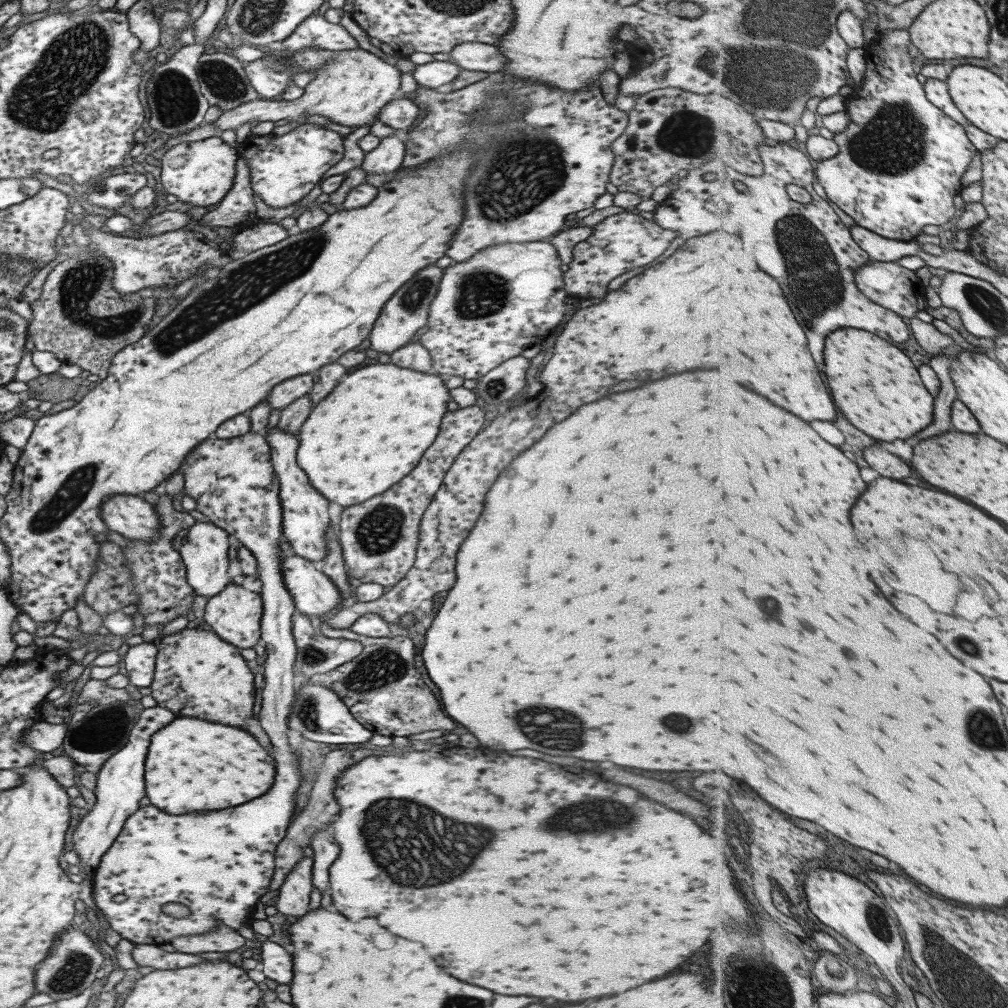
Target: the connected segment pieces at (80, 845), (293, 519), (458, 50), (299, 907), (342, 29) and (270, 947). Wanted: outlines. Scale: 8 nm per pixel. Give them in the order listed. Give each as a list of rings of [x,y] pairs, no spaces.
[[[158,705],[145,708],[130,731],[128,742],[124,744],[124,748],[116,754],[112,754],[97,772],[96,790],[92,791],[80,782],[74,784],[80,790],[81,797],[86,800],[87,807],[86,814],[81,817],[81,821],[72,835],[72,844],[74,844],[72,848],[80,858],[78,862],[80,874],[83,877],[86,876],[91,883],[94,883],[94,872],[100,864],[100,858],[106,854],[112,843],[118,838],[126,819],[140,808],[140,800],[146,796],[144,762],[152,735],[160,728],[164,728],[164,724],[170,724],[174,718],[176,716],[168,708]]]
[[[278,426],[265,432],[266,440],[270,445],[271,461],[280,484],[280,504],[282,504],[282,535],[294,554],[318,564],[328,555],[326,530],[332,524],[328,513],[329,500],[320,496],[311,486],[306,472],[298,466],[298,438],[296,434],[282,432]]]
[[[462,43],[449,52],[451,61],[461,69],[474,72],[496,73],[504,67],[504,54],[497,45]]]
[[[304,856],[298,864],[292,866],[284,884],[279,888],[279,894],[274,902],[277,912],[288,916],[304,916],[310,912],[310,894],[314,890],[313,859]]]
[[[316,14],[304,19],[293,33],[282,41],[282,46],[293,51],[304,47],[320,47],[335,52],[359,48],[358,41],[346,26],[329,22],[324,16]]]
[[[266,940],[261,945],[262,962],[259,968],[267,978],[278,984],[290,984],[294,978],[292,956],[280,944]]]

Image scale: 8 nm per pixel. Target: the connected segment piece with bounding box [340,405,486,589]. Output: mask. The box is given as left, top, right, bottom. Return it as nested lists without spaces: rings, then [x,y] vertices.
[[[478,405],[448,409],[440,421],[436,442],[430,445],[428,452],[424,452],[424,458],[408,476],[386,492],[362,504],[344,508],[340,522],[340,546],[350,578],[358,578],[362,583],[375,583],[386,589],[403,580],[416,559],[422,515],[443,484],[443,478],[456,457],[482,430],[486,420],[484,416],[483,407]]]

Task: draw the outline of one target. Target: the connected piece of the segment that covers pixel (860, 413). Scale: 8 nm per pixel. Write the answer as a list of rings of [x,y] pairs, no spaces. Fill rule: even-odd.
[[[842,328],[828,336],[828,348],[826,348],[826,374],[828,382],[832,386],[832,392],[836,396],[836,404],[840,404],[840,410],[850,418],[854,426],[864,430],[866,434],[894,442],[898,438],[914,438],[918,432],[926,430],[930,424],[934,424],[934,410],[936,410],[936,396],[928,392],[918,366],[908,358],[906,352],[890,344],[888,340],[860,330],[860,328]]]

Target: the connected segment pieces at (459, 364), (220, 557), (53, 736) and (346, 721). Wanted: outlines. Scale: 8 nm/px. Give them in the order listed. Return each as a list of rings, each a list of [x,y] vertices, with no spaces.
[[[547,240],[536,241],[536,242],[524,242],[522,244],[516,243],[506,243],[506,244],[496,244],[496,246],[488,246],[484,248],[481,252],[478,252],[475,256],[472,256],[470,260],[466,262],[456,262],[447,268],[444,268],[444,274],[440,280],[438,286],[438,292],[434,297],[434,300],[430,304],[430,310],[428,310],[428,328],[427,332],[424,332],[420,336],[419,343],[425,348],[425,350],[430,354],[432,359],[432,371],[437,374],[442,374],[442,377],[452,377],[452,376],[461,376],[464,379],[479,379],[481,376],[484,376],[487,372],[490,372],[496,366],[500,366],[506,360],[514,358],[516,356],[521,356],[521,353],[538,342],[544,342],[544,340],[551,340],[550,332],[560,332],[560,324],[566,323],[566,298],[569,294],[565,291],[564,288],[564,271],[560,269],[563,262],[558,257],[558,251],[556,247],[552,245]]]
[[[196,522],[183,534],[177,549],[181,555],[186,568],[187,584],[204,598],[212,598],[226,589],[233,580],[230,579],[228,569],[230,558],[228,558],[229,534],[224,529],[210,522]]]
[[[38,718],[32,722],[32,728],[28,730],[28,734],[22,736],[22,743],[26,743],[26,745],[43,753],[52,752],[63,744],[65,734],[64,724],[51,724]]]
[[[307,681],[295,696],[294,706],[288,716],[288,728],[298,730],[304,738],[314,742],[324,742],[324,744],[341,744],[344,747],[362,744],[372,738],[373,732],[362,726],[350,714],[348,706],[338,698],[336,692]]]

